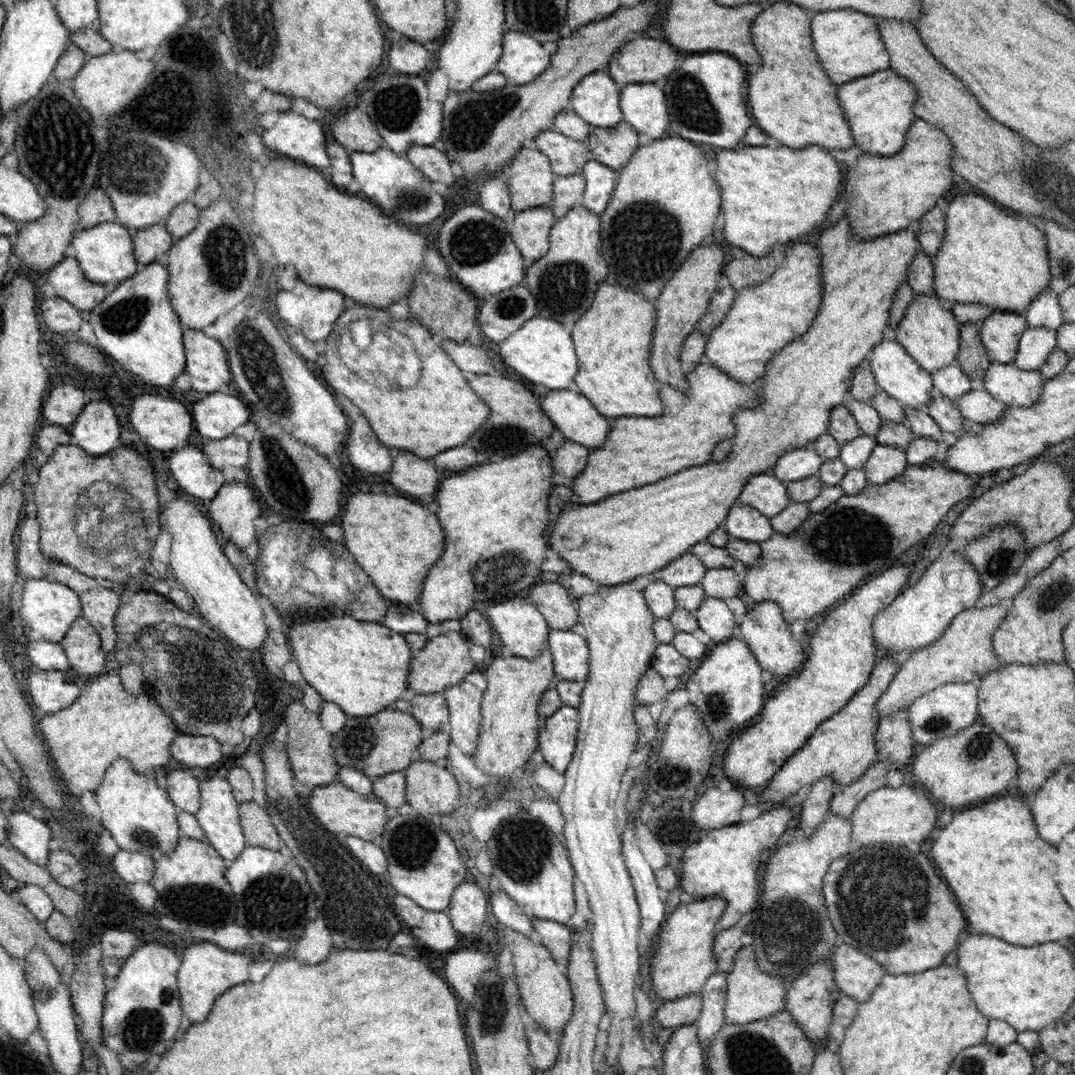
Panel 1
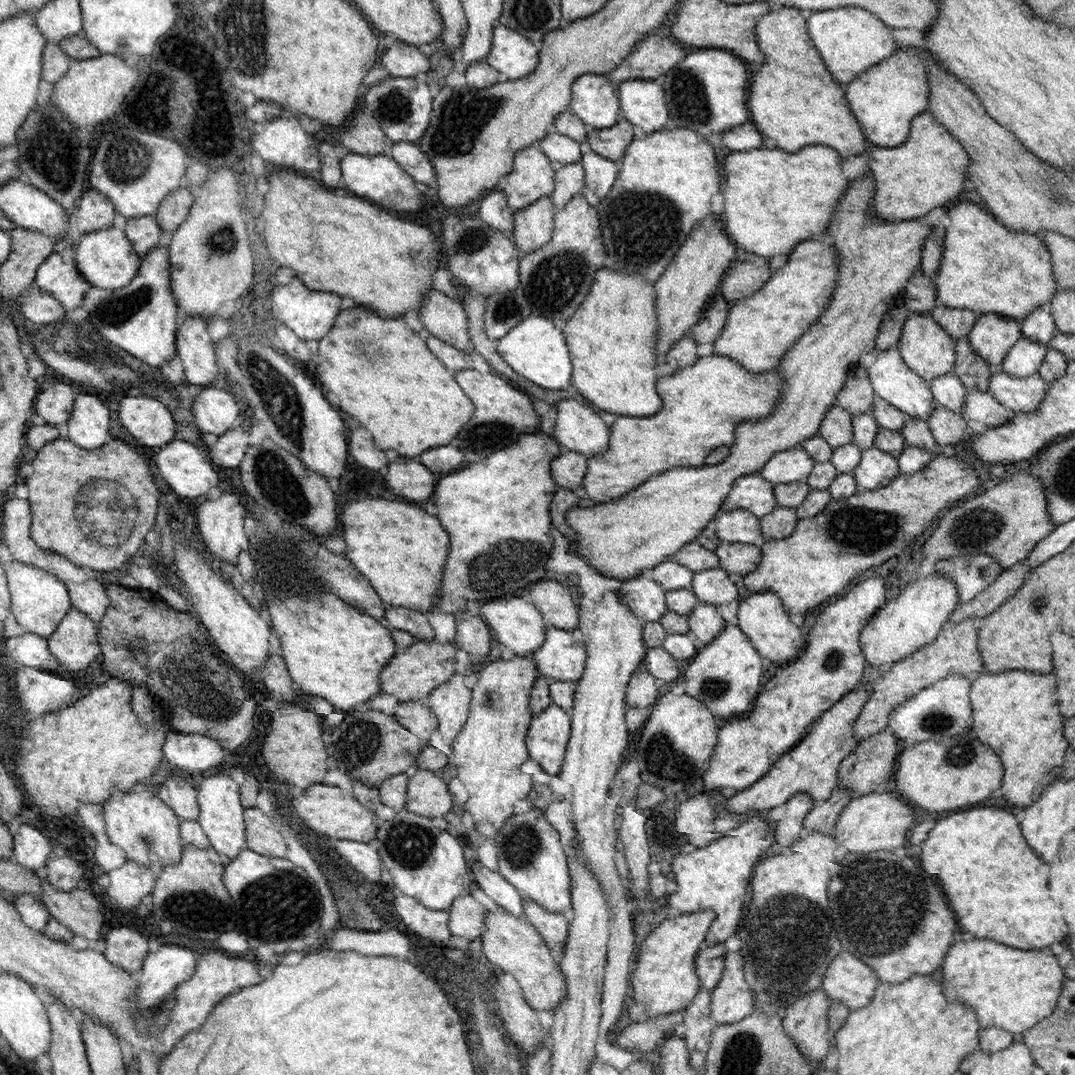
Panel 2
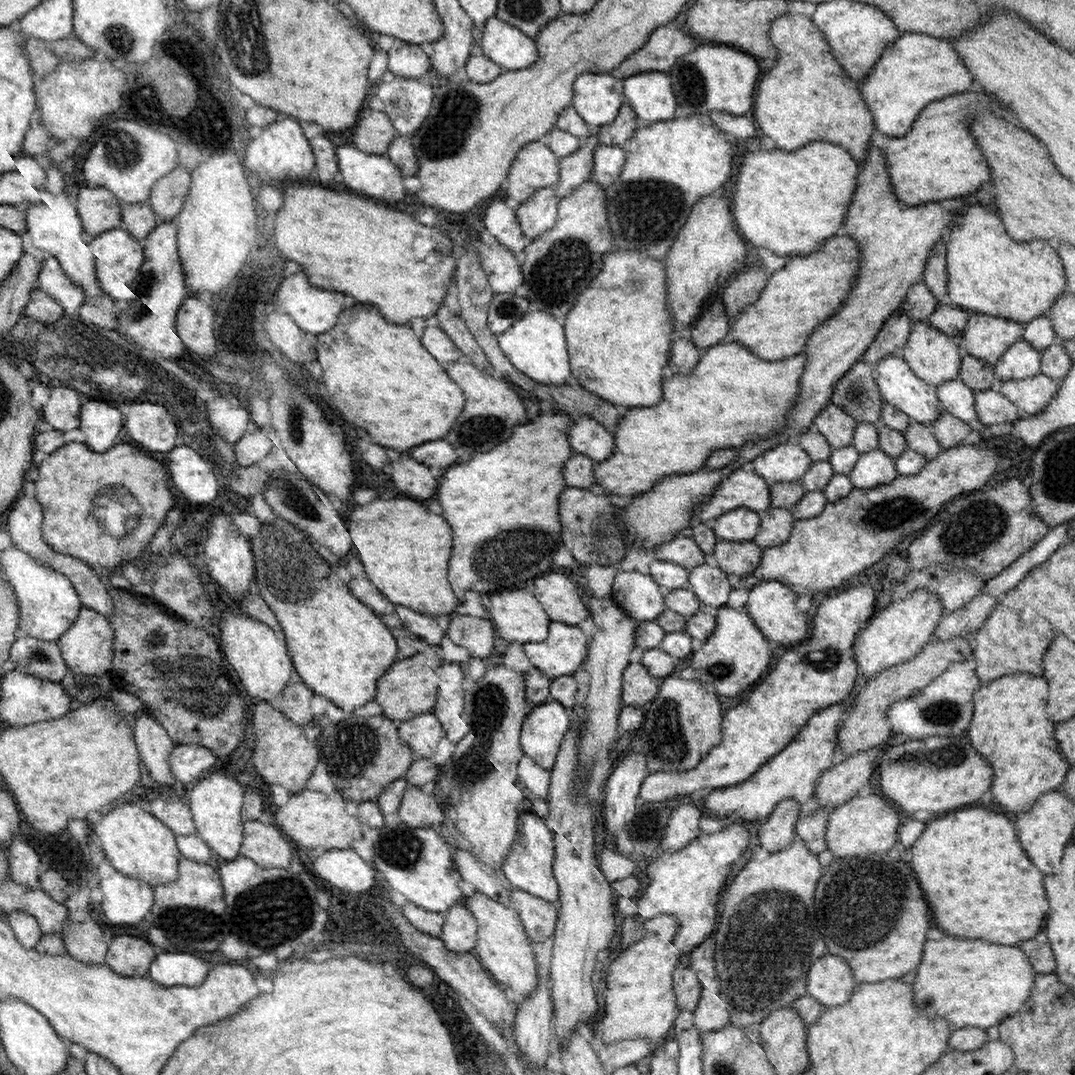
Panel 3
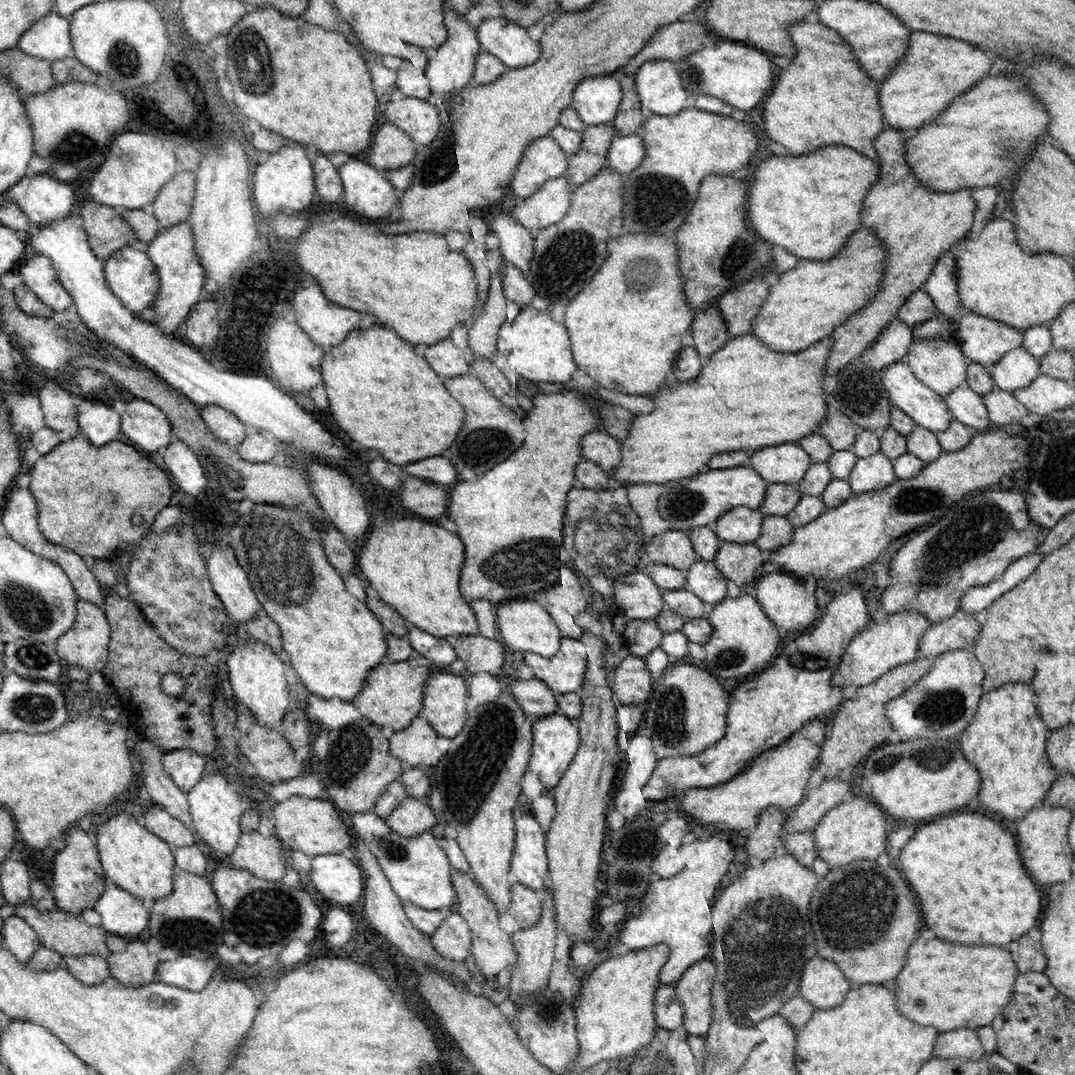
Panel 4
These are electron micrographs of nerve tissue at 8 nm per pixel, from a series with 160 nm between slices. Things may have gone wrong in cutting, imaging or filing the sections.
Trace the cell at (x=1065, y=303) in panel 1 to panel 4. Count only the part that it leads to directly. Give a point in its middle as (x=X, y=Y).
(x=1071, y=328)

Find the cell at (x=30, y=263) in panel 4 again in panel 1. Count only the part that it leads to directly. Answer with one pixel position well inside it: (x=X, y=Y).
(x=68, y=278)

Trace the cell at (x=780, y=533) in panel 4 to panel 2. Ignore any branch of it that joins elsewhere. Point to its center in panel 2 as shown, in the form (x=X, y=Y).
(x=780, y=525)

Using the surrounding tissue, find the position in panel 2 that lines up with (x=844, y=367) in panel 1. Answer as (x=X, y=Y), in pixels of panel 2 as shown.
(x=838, y=366)

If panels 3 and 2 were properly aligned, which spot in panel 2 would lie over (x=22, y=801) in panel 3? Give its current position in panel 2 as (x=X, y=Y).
(x=23, y=796)

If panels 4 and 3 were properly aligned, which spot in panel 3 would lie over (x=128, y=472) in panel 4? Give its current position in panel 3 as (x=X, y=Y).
(x=130, y=469)

